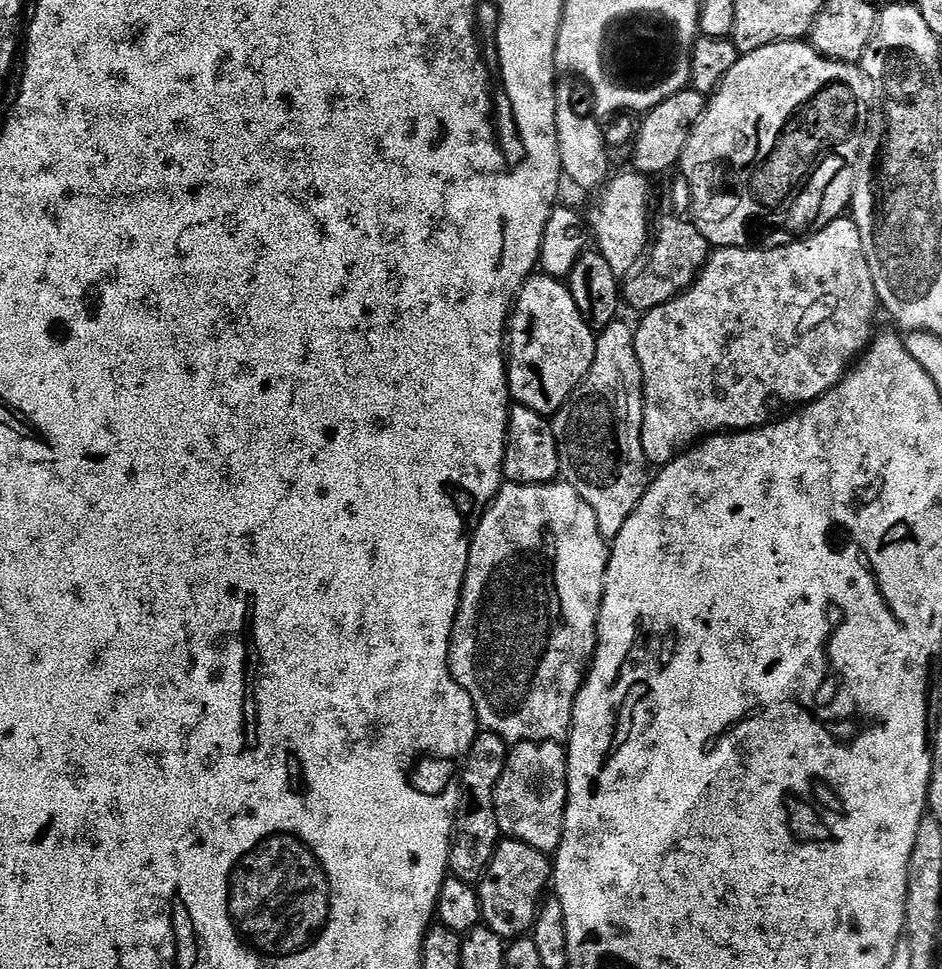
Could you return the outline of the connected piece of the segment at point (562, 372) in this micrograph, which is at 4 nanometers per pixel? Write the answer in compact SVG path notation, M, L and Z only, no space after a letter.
M543 274L529 276L516 295L506 329L506 367L511 399L537 414L556 413L586 378L594 362L596 338L597 333L584 321L571 296L571 290L563 279Z

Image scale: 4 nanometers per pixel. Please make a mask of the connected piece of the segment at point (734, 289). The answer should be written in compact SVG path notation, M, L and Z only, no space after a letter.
M841 218L830 222L824 228L820 228L817 232L811 233L803 238L797 238L789 243L780 245L779 248L717 248L709 255L708 261L704 263L704 268L701 269L700 275L696 277L692 285L689 286L685 292L680 293L679 296L668 300L662 306L658 306L654 310L643 313L644 320L634 328L634 335L636 337L636 357L640 363L642 370L642 378L644 379L644 386L642 395L644 398L644 417L642 418L642 426L640 427L640 437L642 438L642 450L644 456L648 459L649 465L663 466L670 461L675 460L677 455L689 446L695 445L705 434L720 434L725 430L747 430L749 428L761 427L773 419L772 412L776 412L779 408L791 409L793 406L803 406L817 397L826 393L835 386L835 384L843 378L844 373L852 367L854 361L863 353L864 349L872 343L874 339L874 331L872 327L876 324L876 312L878 313L878 301L876 299L876 291L874 290L874 278L870 278L870 262L866 262L866 250L862 250L862 234L858 234L858 226L851 218Z

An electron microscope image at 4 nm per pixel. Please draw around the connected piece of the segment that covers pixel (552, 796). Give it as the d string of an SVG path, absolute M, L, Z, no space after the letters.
M524 740L509 747L502 774L496 783L496 817L505 837L526 842L539 852L555 854L562 842L564 815L568 805L568 753L563 743L555 740Z

